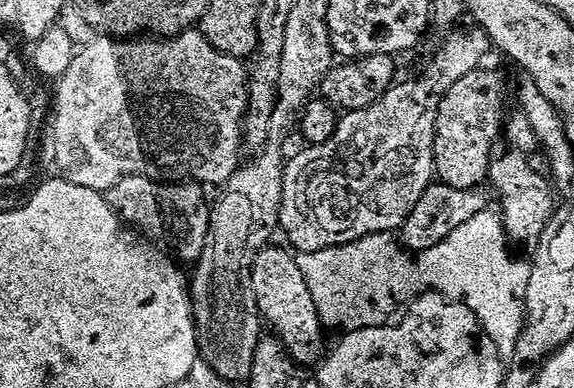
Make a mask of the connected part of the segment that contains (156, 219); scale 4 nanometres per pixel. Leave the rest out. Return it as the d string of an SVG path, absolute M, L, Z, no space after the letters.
M135 174L118 178L118 182L108 188L106 199L117 216L145 240L151 240L177 261L195 262L208 238L210 200L204 197L204 192L195 182L161 182Z

